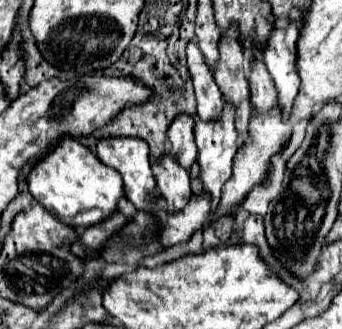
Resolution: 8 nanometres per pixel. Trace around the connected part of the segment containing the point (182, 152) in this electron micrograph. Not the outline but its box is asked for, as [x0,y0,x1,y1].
[168,115,198,169]

